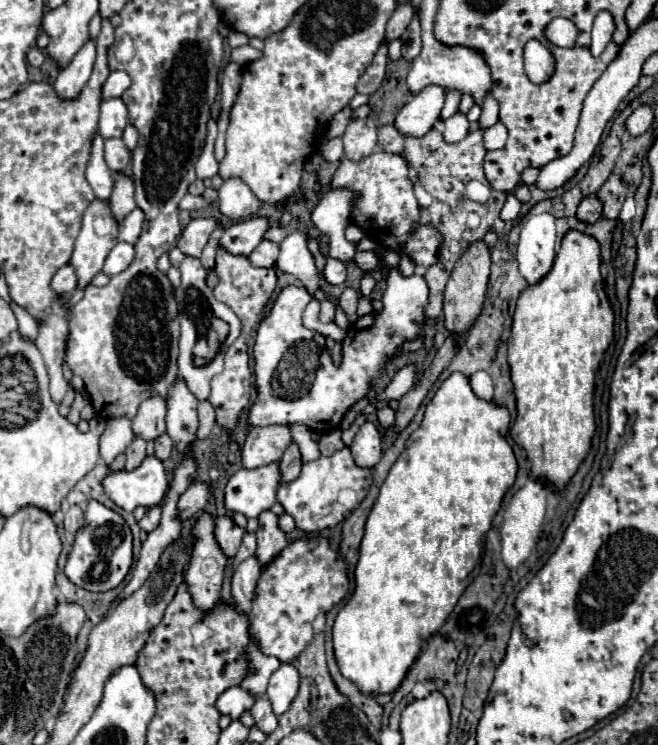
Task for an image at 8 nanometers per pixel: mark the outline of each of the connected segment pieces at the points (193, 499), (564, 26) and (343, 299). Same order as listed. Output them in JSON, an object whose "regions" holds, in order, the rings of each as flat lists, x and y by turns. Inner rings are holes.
{"regions":[[[194,482,182,496,178,502,180,508,180,520,188,520,194,514,198,514,212,496,212,484,210,482]],[[554,18,554,20,546,26,544,34,546,34,546,38,548,38,552,44,562,46,562,48,568,48,568,46,572,46,572,44,576,42,578,30,576,30,576,26,574,26,570,20,566,20,566,18]],[[344,288,344,292,342,292,342,296,340,296,340,306,342,306,342,310,346,312,346,316,350,318,350,322,354,322,358,316,356,316,356,306,358,306,358,292,354,290,354,288]]]}

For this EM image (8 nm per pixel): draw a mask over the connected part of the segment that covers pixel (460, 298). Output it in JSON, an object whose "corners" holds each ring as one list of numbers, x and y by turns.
{"corners":[[476,240,470,244,460,260,456,262,450,280,444,290,444,324,450,332,466,332,478,318,482,304,484,304,484,294,488,286,488,276,490,276,490,248,486,246,484,240]]}

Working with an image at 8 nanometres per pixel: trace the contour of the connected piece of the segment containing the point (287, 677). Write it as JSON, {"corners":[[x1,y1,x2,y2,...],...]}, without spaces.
{"corners":[[280,664,280,668,272,674,268,690,266,690,276,716,284,714,290,708,298,690,300,690,298,670,292,664]]}

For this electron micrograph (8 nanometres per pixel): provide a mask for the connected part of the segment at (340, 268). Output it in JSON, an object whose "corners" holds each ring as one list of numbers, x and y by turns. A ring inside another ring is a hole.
{"corners":[[328,258,326,262,326,268,324,268,324,278,330,282,330,284,344,284,346,280,346,264,338,258]]}

